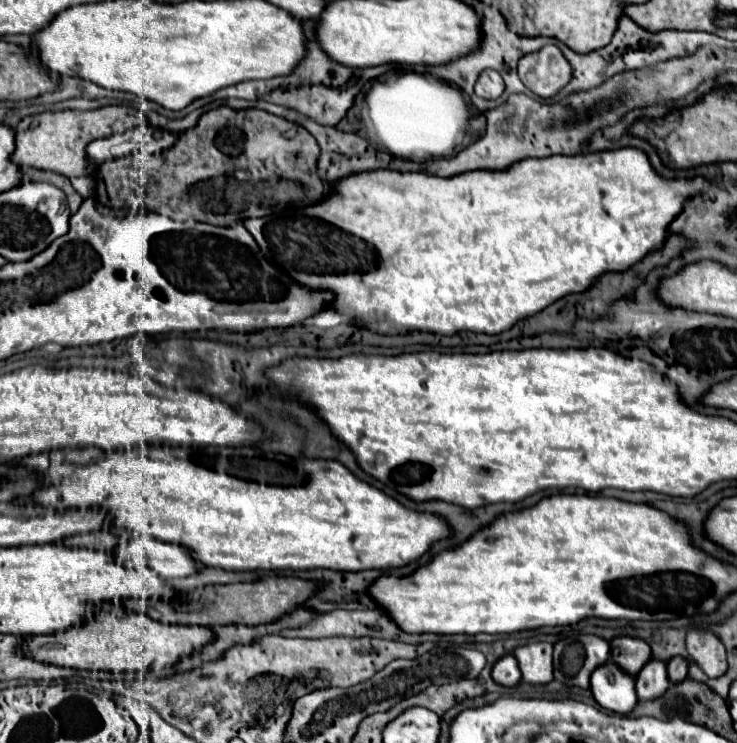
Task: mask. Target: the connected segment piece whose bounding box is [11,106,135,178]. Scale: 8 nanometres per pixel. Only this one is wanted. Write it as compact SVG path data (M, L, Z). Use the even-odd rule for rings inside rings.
M103 106L97 110L63 110L63 112L43 112L35 116L25 116L15 130L15 152L13 162L19 166L31 166L37 170L51 170L63 176L87 176L91 164L85 162L85 146L91 140L107 138L123 128L125 114L135 114L127 106Z

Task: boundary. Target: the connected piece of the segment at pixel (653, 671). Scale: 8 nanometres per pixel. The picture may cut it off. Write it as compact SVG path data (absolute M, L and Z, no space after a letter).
M651 658L645 668L635 678L635 690L639 700L657 700L669 688L667 680L667 664L661 660Z

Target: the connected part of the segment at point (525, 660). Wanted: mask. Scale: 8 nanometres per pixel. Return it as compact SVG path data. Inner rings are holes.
M547 642L527 644L513 650L513 656L519 662L519 670L523 674L523 682L527 684L547 684L553 680L553 662L551 662L553 646Z

